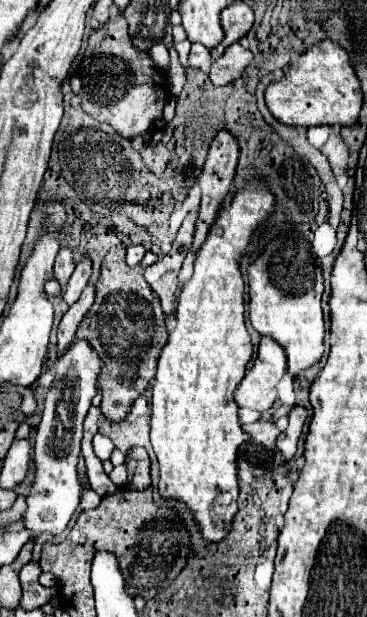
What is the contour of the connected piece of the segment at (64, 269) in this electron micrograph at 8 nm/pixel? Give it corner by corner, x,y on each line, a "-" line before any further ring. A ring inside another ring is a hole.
60,249
58,255
56,255
56,263
54,263
54,279
62,285
62,291
64,291
64,285
68,285
68,277
72,275
74,271
74,261
72,261
72,251
70,249

